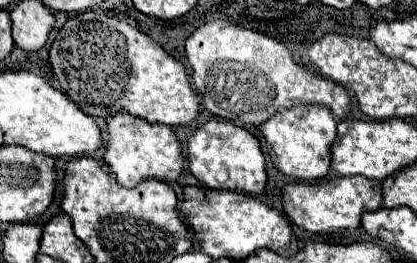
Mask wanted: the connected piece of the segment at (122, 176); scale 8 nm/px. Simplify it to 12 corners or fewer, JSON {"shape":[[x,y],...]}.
{"shape":[[128,113],[108,119],[106,165],[124,187],[176,181],[176,131]]}

